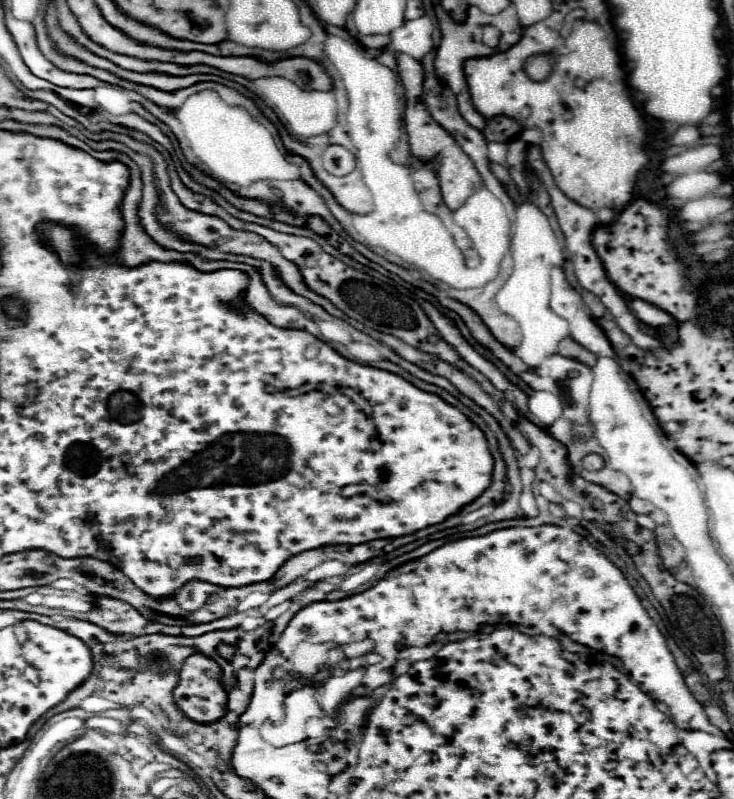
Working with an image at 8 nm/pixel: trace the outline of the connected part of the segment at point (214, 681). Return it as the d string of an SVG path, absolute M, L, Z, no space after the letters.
M193 653L191 657L185 659L181 671L179 671L179 683L173 689L173 699L177 707L183 711L183 715L195 723L215 723L227 713L227 691L223 689L221 681L221 669L219 665L203 655L203 653Z

